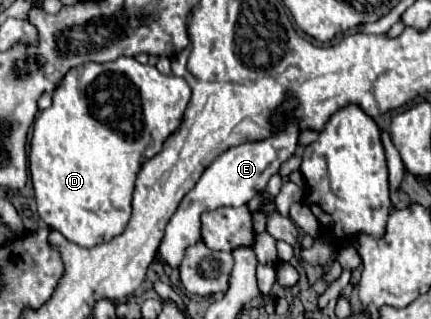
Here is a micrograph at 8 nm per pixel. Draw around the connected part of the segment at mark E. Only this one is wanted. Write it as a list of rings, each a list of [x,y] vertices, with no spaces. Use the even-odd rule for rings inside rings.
[[[287,123],[287,127],[265,139],[265,141],[257,141],[257,143],[243,143],[235,149],[229,149],[227,153],[219,155],[201,175],[201,179],[197,181],[197,185],[193,187],[193,191],[189,191],[183,201],[179,203],[177,211],[173,213],[173,217],[169,219],[167,227],[165,227],[165,235],[159,243],[157,249],[157,259],[167,263],[169,267],[177,269],[181,265],[183,253],[189,245],[197,243],[201,239],[201,213],[205,211],[213,211],[219,209],[221,205],[225,207],[241,207],[247,205],[261,189],[265,189],[267,181],[271,175],[275,175],[281,167],[283,161],[287,161],[295,147],[297,147],[297,139],[299,139],[299,127],[295,123]]]

